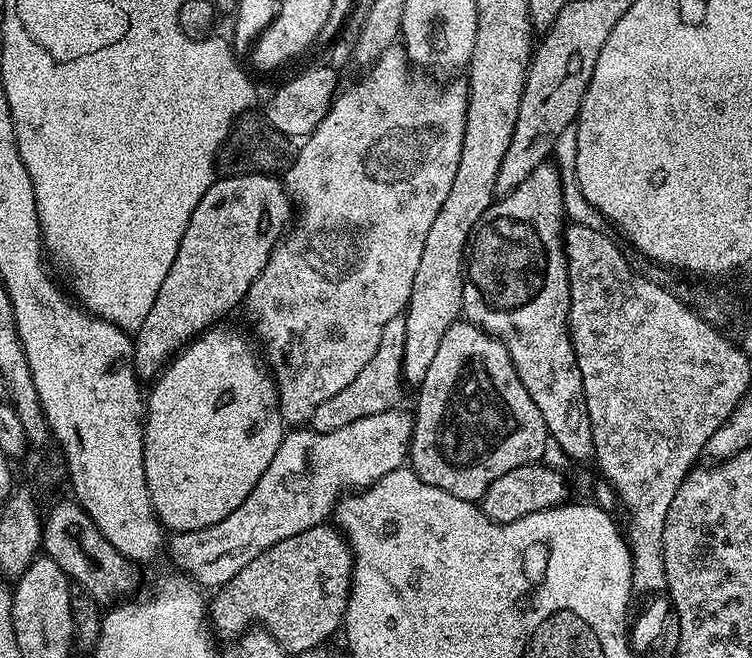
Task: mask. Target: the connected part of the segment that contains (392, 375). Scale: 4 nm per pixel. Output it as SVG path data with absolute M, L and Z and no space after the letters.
M403 315L390 318L386 322L386 330L382 330L382 342L378 342L378 350L374 350L374 358L362 366L358 378L346 386L346 390L338 390L334 398L326 398L318 410L314 410L310 427L314 432L342 430L350 422L358 422L358 418L370 418L370 414L382 414L386 410L397 407L401 402L400 391L406 388L404 379L404 351L406 350L406 326Z

